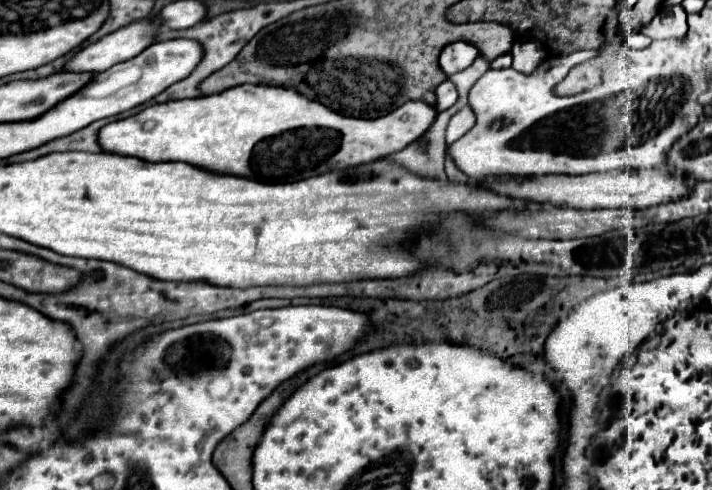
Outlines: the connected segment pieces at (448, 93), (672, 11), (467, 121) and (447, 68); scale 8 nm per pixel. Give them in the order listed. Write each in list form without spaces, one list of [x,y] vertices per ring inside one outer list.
[[[444,81],[436,87],[436,109],[444,111],[448,107],[452,107],[458,99],[456,87],[450,81]]]
[[[664,5],[658,15],[639,30],[639,33],[646,33],[648,37],[656,39],[682,39],[688,33],[686,13],[680,5]]]
[[[466,105],[462,107],[462,111],[458,111],[450,123],[448,123],[448,129],[446,129],[446,143],[452,143],[456,139],[460,139],[466,131],[472,129],[472,125],[476,123],[476,117],[474,117],[474,111]]]
[[[450,43],[440,53],[440,67],[446,75],[452,75],[472,65],[476,55],[478,55],[478,49],[470,43]]]

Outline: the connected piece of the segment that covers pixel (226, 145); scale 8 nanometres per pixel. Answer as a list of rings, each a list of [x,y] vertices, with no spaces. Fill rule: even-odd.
[[[238,85],[216,95],[202,95],[196,99],[168,101],[162,105],[150,105],[138,115],[108,123],[100,129],[98,143],[106,153],[132,155],[144,161],[184,161],[194,167],[202,167],[210,173],[248,177],[260,183],[292,183],[322,175],[334,169],[354,167],[382,159],[390,153],[404,149],[420,139],[436,119],[436,109],[422,101],[408,101],[394,113],[378,119],[354,119],[342,117],[324,105],[302,97],[300,93],[272,85]]]

